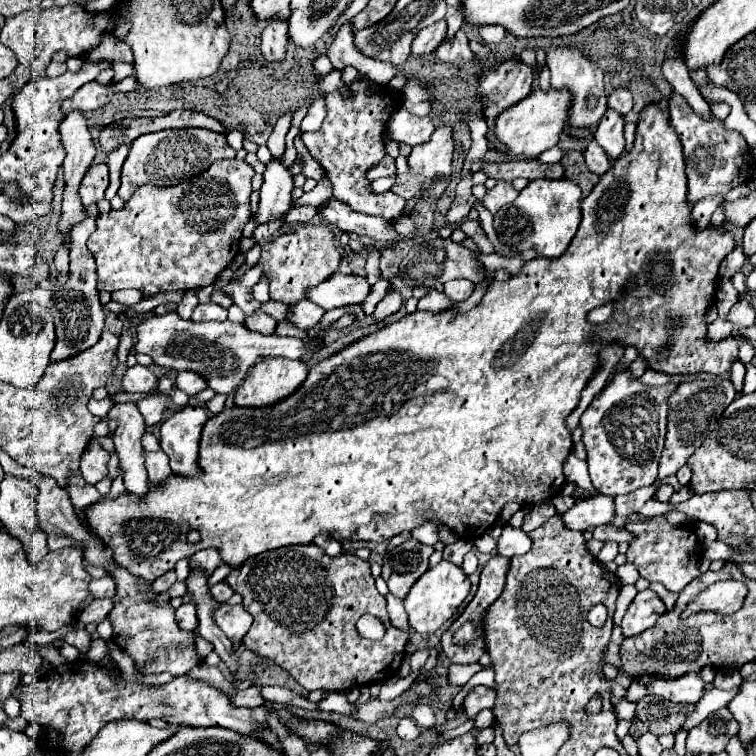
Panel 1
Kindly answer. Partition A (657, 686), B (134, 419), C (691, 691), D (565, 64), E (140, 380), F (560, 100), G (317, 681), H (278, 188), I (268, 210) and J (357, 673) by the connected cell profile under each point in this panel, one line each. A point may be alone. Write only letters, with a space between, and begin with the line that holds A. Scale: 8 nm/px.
A C
B
D
E
F
G J
H I

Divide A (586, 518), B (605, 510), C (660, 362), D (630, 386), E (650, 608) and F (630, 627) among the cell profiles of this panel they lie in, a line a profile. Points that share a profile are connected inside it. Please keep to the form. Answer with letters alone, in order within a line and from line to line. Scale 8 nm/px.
A B
C
D
E F

